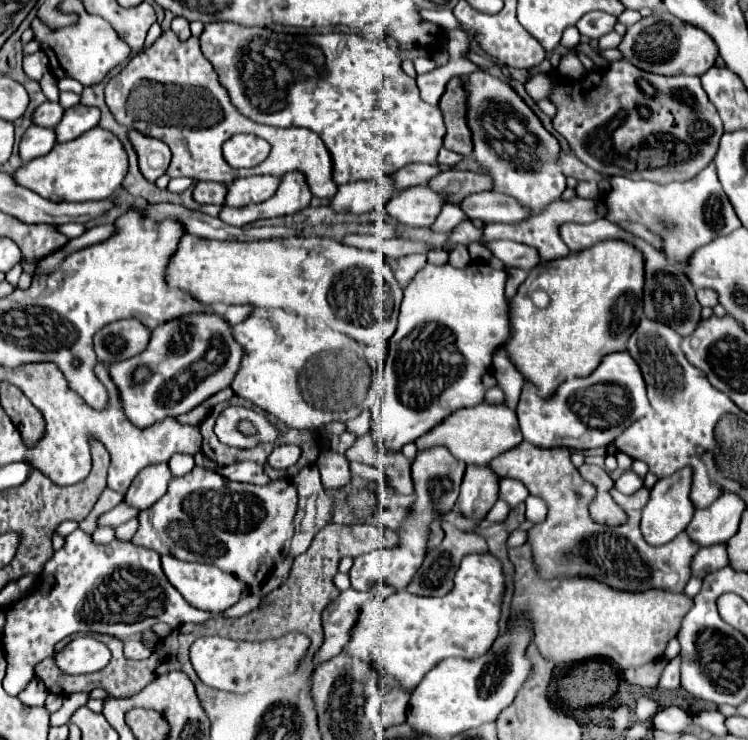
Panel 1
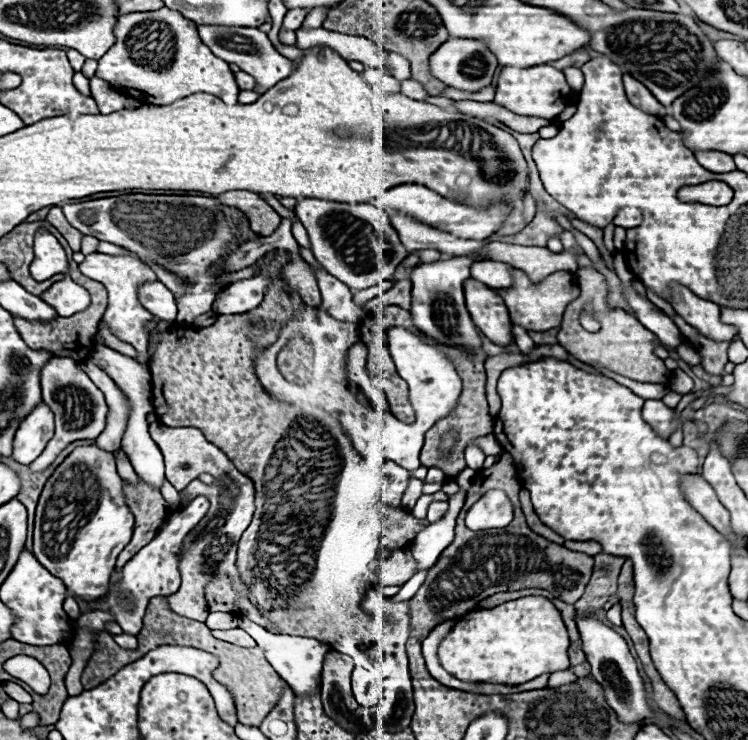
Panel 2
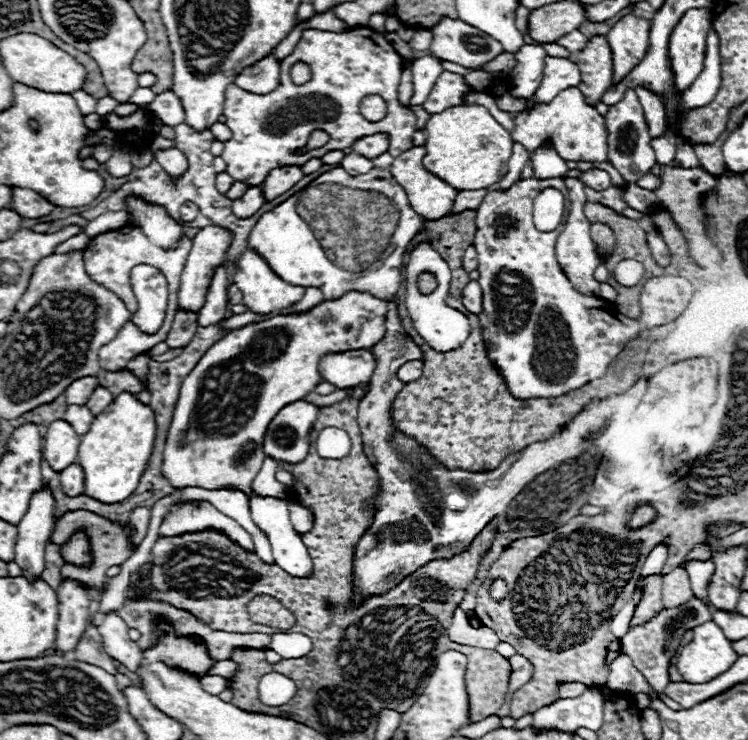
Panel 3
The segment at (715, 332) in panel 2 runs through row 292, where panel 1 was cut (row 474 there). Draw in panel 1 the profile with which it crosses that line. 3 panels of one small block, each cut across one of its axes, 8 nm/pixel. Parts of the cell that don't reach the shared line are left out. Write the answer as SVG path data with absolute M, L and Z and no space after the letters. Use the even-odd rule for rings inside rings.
M690 466L674 472L672 476L660 478L656 482L648 504L644 506L644 514L642 514L642 536L648 544L662 546L674 540L690 524L692 514L694 514L694 504L690 500L690 488L692 488L692 468Z

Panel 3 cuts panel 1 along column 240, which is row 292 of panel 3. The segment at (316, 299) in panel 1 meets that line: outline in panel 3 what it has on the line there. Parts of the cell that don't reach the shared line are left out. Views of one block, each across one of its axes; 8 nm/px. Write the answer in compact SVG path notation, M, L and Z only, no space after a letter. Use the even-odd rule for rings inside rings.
M246 250L234 274L234 284L244 294L242 304L256 314L268 314L292 306L304 296L302 286L292 286L272 272L266 260L260 260L260 254Z

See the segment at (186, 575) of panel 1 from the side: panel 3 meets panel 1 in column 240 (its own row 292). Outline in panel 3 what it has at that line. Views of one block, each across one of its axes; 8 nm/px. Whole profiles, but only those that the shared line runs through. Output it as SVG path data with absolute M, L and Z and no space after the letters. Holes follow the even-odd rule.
M568 178L566 180L566 188L568 188L568 202L570 202L570 214L568 220L564 224L562 234L556 240L556 258L558 264L562 266L564 274L568 276L568 280L572 282L572 286L576 290L580 290L586 296L598 296L600 290L600 282L594 280L594 270L600 264L596 252L594 252L594 244L590 238L590 222L584 216L584 204L586 204L586 194L584 194L584 184L578 178Z

